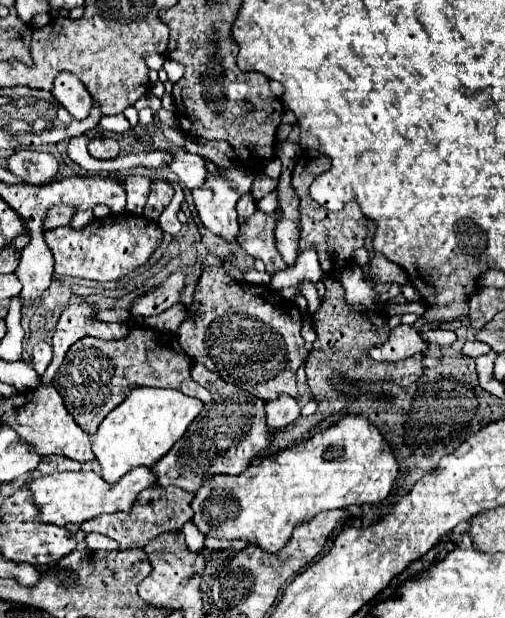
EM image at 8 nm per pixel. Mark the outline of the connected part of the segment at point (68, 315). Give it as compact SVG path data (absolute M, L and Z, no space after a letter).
M72 294L68 306L64 308L62 316L58 318L56 324L56 332L52 336L52 350L54 350L54 358L50 362L50 366L46 368L44 376L40 378L44 384L52 384L64 354L68 350L70 344L74 344L76 340L80 340L82 336L96 336L96 338L104 338L104 340L116 340L122 338L128 332L126 324L110 324L110 322L102 322L96 318L98 308L88 304L86 300L82 300L82 296Z

